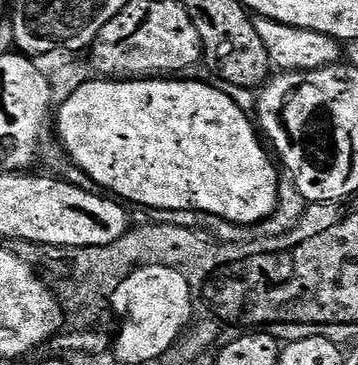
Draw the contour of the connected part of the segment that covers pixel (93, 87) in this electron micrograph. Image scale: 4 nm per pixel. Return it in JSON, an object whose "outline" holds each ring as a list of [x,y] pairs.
{"outline":[[[91,78],[87,84],[81,86],[79,90],[67,102],[57,108],[57,114],[59,117],[56,118],[55,124],[59,127],[59,140],[58,143],[64,152],[67,153],[71,162],[75,163],[77,167],[80,168],[81,172],[84,172],[93,180],[95,184],[99,184],[101,187],[105,188],[112,197],[118,198],[120,201],[128,202],[127,200],[132,200],[135,204],[140,204],[143,210],[149,208],[156,208],[157,210],[190,210],[190,212],[208,212],[214,216],[220,216],[225,218],[229,222],[238,224],[240,226],[248,226],[247,224],[259,224],[266,221],[274,214],[274,210],[278,205],[278,180],[280,171],[277,169],[277,164],[274,159],[269,155],[268,149],[265,147],[264,141],[261,139],[260,133],[257,131],[256,125],[253,123],[249,117],[243,113],[243,108],[234,100],[231,96],[226,96],[222,92],[224,89],[222,87],[214,88],[211,84],[202,84],[199,80],[183,80],[187,78]]]}

